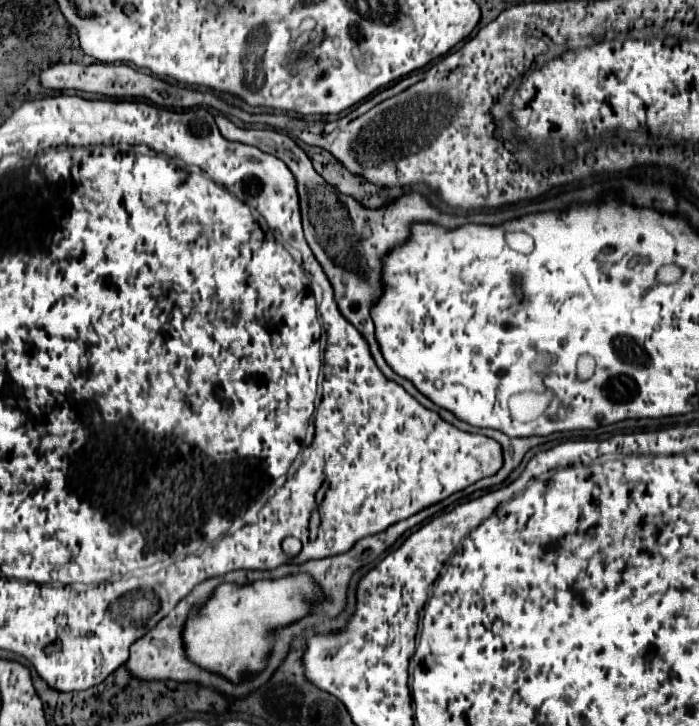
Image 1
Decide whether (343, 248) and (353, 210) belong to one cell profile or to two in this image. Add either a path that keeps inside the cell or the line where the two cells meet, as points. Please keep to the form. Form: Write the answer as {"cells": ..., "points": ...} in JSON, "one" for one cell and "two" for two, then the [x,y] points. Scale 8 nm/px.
{"cells":"one","points":[[357,234]]}

